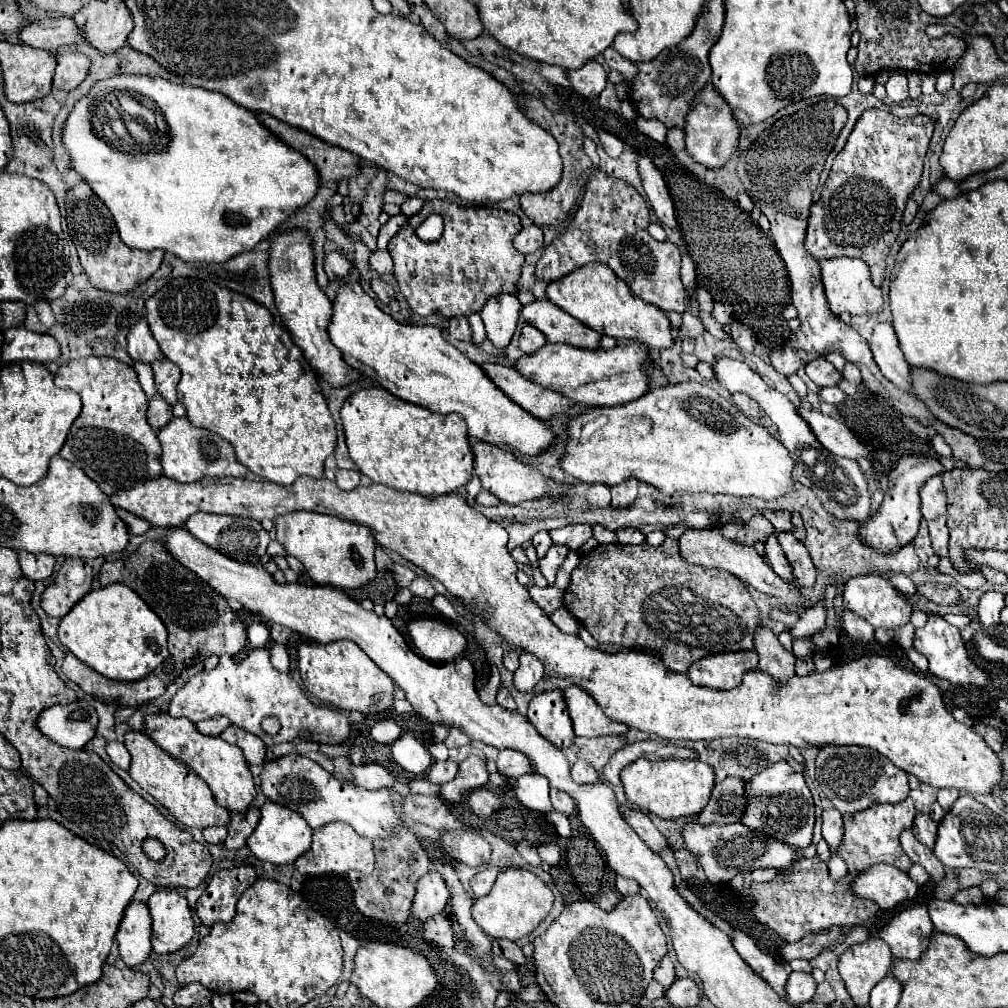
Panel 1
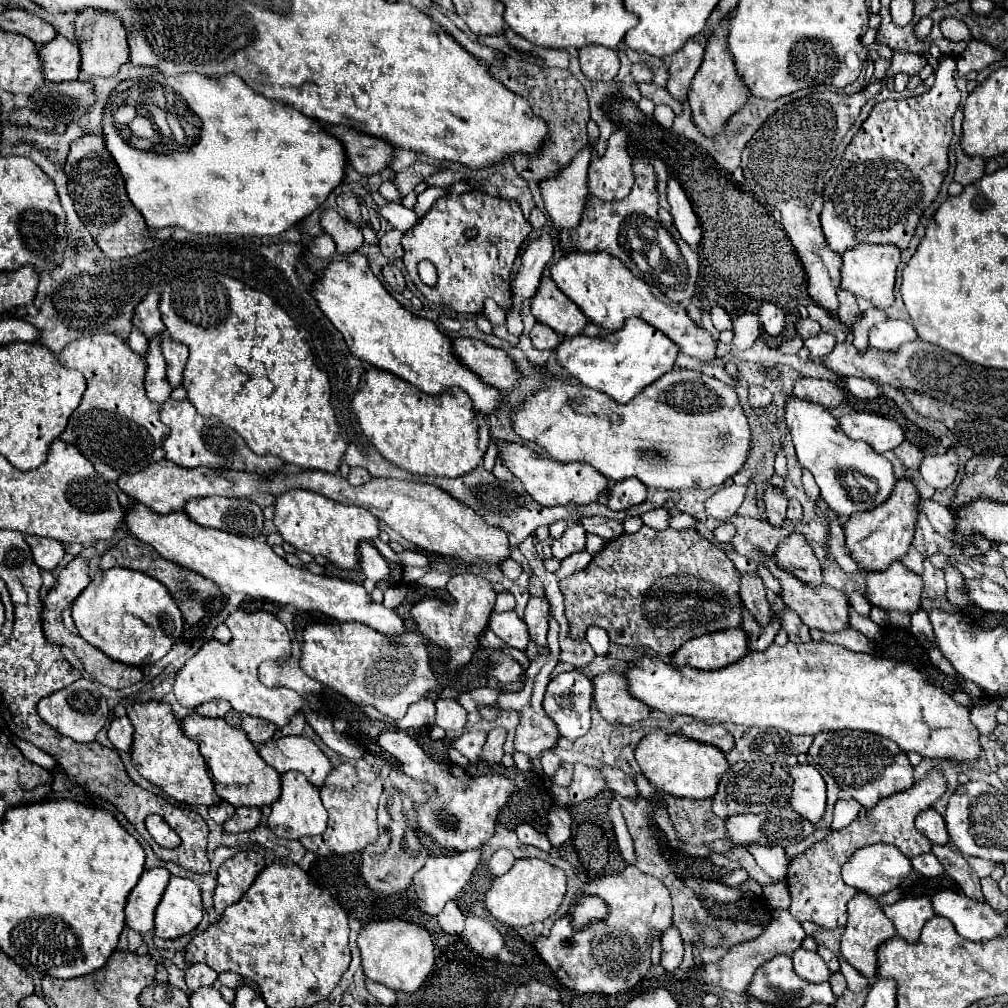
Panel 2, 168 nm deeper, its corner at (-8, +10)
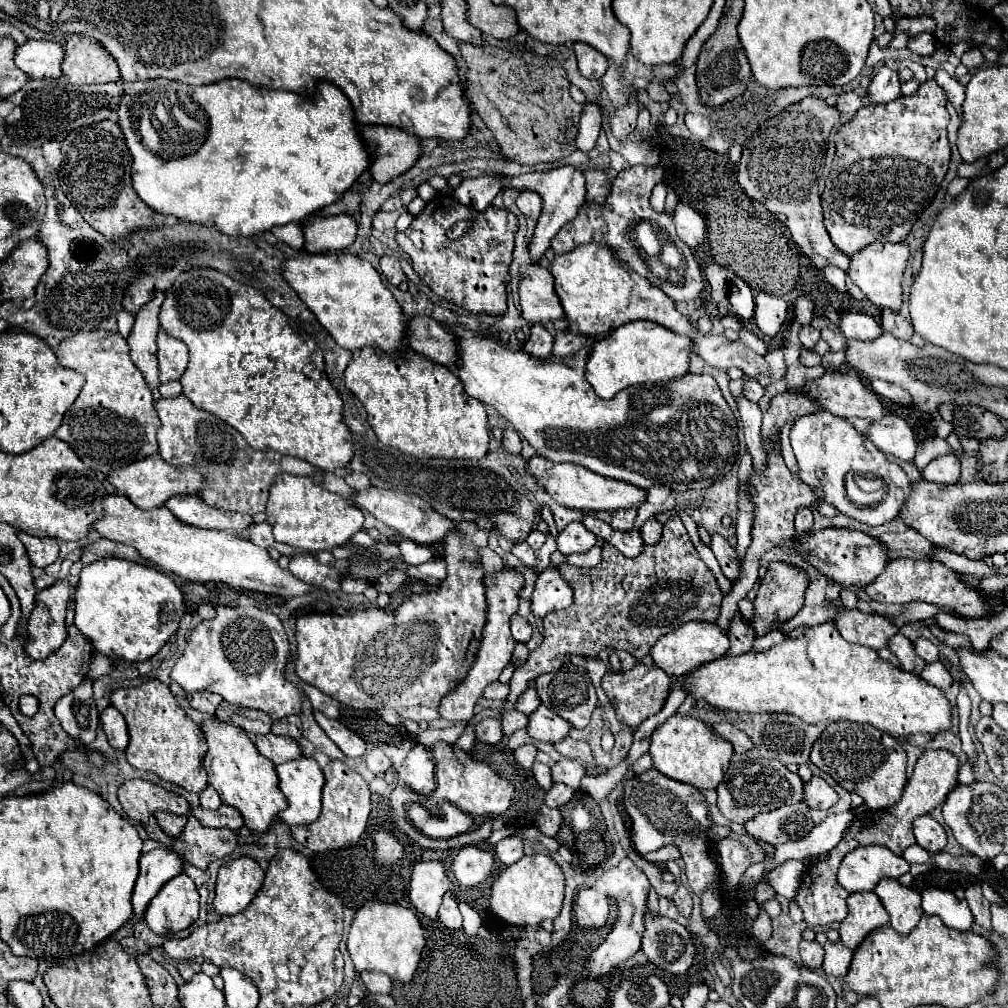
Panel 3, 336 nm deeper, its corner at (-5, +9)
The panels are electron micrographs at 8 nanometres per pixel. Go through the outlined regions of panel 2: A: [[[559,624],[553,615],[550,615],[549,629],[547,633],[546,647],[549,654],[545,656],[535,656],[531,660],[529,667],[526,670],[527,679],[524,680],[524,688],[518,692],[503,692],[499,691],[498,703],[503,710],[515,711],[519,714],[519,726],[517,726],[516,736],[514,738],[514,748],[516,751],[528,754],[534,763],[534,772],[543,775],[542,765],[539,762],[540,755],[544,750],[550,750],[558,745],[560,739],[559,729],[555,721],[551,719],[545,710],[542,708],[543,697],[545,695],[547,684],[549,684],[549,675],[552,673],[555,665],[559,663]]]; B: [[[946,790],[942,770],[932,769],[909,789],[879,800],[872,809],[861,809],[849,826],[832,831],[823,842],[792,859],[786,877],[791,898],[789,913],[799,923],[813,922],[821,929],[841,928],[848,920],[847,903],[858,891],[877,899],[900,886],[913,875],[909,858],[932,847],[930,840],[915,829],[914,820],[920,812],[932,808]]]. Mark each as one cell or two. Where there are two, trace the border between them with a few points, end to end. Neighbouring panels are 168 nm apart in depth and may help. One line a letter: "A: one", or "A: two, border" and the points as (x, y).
A: one
B: two, border (908, 858), (892, 844), (875, 842), (863, 845), (841, 867), (841, 878), (857, 891)

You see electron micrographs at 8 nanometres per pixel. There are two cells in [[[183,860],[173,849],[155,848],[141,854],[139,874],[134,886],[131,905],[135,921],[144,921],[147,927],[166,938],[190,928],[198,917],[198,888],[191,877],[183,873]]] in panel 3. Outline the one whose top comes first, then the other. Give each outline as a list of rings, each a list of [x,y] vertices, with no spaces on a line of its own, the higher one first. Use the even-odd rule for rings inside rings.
[[[161,846],[141,854],[139,874],[131,897],[135,921],[144,921],[144,913],[150,901],[166,882],[183,872],[182,866],[182,857],[170,848]]]
[[[180,873],[166,882],[144,913],[147,927],[166,938],[190,928],[198,917],[198,888],[191,877]]]

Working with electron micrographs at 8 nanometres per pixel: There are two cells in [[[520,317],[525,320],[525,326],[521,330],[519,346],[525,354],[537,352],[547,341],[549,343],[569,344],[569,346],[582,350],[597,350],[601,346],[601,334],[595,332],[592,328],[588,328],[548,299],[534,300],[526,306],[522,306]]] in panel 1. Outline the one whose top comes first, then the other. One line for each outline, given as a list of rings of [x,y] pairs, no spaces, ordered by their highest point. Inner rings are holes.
[[[548,299],[522,306],[520,317],[545,334],[549,343],[565,343],[582,350],[597,350],[601,334],[588,328]]]
[[[525,321],[525,326],[521,330],[521,338],[519,338],[519,346],[525,354],[533,354],[541,349],[547,342],[545,334],[535,328],[533,324]]]

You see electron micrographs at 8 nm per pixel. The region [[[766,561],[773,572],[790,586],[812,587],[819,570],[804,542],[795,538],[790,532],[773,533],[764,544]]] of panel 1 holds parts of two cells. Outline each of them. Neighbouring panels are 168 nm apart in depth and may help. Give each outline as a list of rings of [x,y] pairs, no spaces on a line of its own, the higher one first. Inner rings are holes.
[[[792,531],[778,532],[776,537],[787,561],[791,563],[797,587],[812,587],[816,582],[816,575],[819,570],[816,569],[804,542],[795,538]]]
[[[773,533],[764,544],[766,552],[766,561],[770,563],[773,572],[782,578],[783,581],[790,584],[790,586],[797,586],[795,581],[795,576],[793,576],[793,570],[791,563],[787,561],[783,549],[779,545],[776,533]]]

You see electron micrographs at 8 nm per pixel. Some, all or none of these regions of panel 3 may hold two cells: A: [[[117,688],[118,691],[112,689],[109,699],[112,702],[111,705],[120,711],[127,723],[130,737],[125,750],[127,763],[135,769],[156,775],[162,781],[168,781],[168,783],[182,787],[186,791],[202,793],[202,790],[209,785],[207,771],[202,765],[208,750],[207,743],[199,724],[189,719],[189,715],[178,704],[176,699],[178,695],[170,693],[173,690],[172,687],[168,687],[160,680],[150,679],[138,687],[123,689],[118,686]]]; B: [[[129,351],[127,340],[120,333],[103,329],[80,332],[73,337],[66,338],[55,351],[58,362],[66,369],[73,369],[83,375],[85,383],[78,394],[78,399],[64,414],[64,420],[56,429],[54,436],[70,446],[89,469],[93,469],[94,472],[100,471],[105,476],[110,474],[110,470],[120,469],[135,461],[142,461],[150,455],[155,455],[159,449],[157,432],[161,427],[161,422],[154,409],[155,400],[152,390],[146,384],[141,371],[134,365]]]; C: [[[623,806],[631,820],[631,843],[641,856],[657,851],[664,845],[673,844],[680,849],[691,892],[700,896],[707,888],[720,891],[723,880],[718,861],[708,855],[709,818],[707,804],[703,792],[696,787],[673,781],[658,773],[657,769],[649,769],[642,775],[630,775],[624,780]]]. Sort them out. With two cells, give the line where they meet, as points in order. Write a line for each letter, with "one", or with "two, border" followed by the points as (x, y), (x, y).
A: one
B: one
C: one

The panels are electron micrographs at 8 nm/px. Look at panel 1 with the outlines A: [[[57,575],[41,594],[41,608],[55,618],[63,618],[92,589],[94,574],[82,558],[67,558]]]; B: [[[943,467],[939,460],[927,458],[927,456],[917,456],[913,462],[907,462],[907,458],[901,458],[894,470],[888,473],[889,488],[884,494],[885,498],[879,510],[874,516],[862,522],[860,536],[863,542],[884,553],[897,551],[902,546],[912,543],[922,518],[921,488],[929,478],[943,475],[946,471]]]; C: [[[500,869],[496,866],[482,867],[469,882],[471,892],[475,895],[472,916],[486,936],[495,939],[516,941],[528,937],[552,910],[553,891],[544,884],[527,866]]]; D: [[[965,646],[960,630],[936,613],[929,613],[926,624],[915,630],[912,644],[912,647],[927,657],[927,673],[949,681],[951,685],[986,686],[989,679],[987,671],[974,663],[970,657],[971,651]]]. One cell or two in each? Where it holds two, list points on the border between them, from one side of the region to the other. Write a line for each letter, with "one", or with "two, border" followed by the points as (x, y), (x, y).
A: one
B: one
C: two, border (500, 869), (489, 891), (476, 899)
D: one

